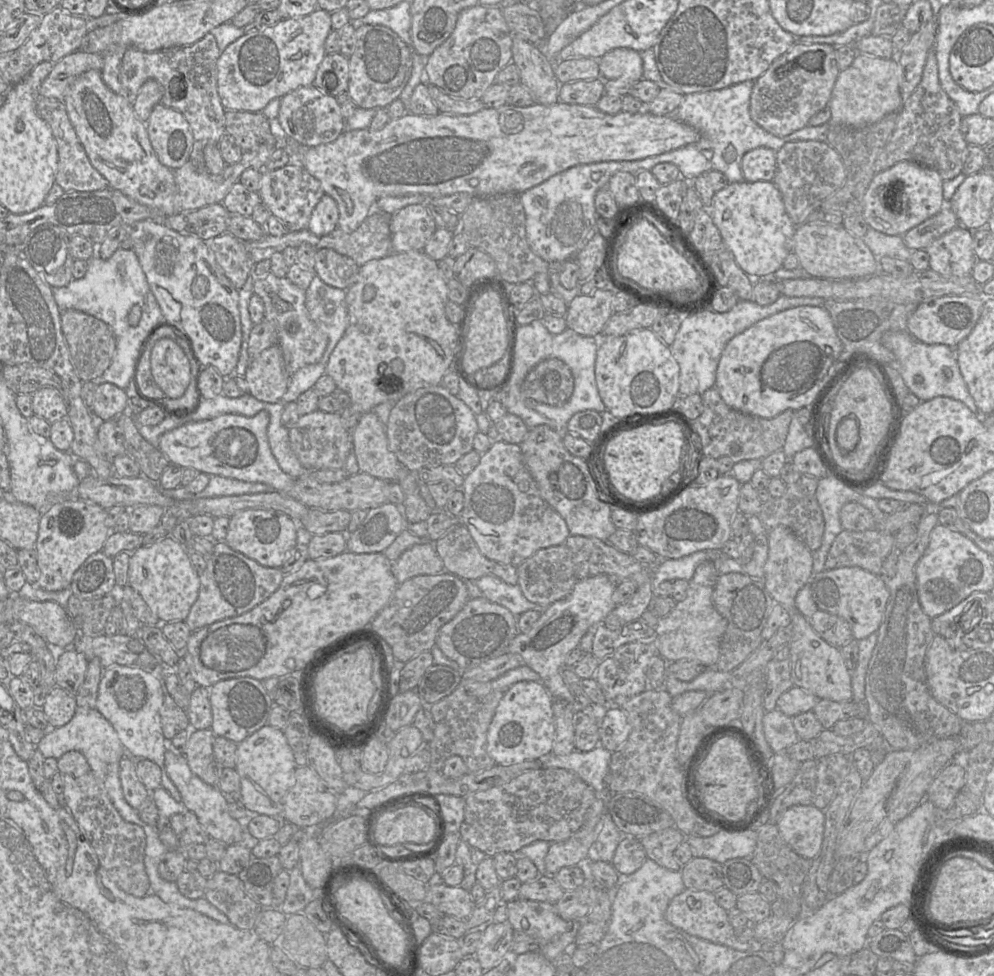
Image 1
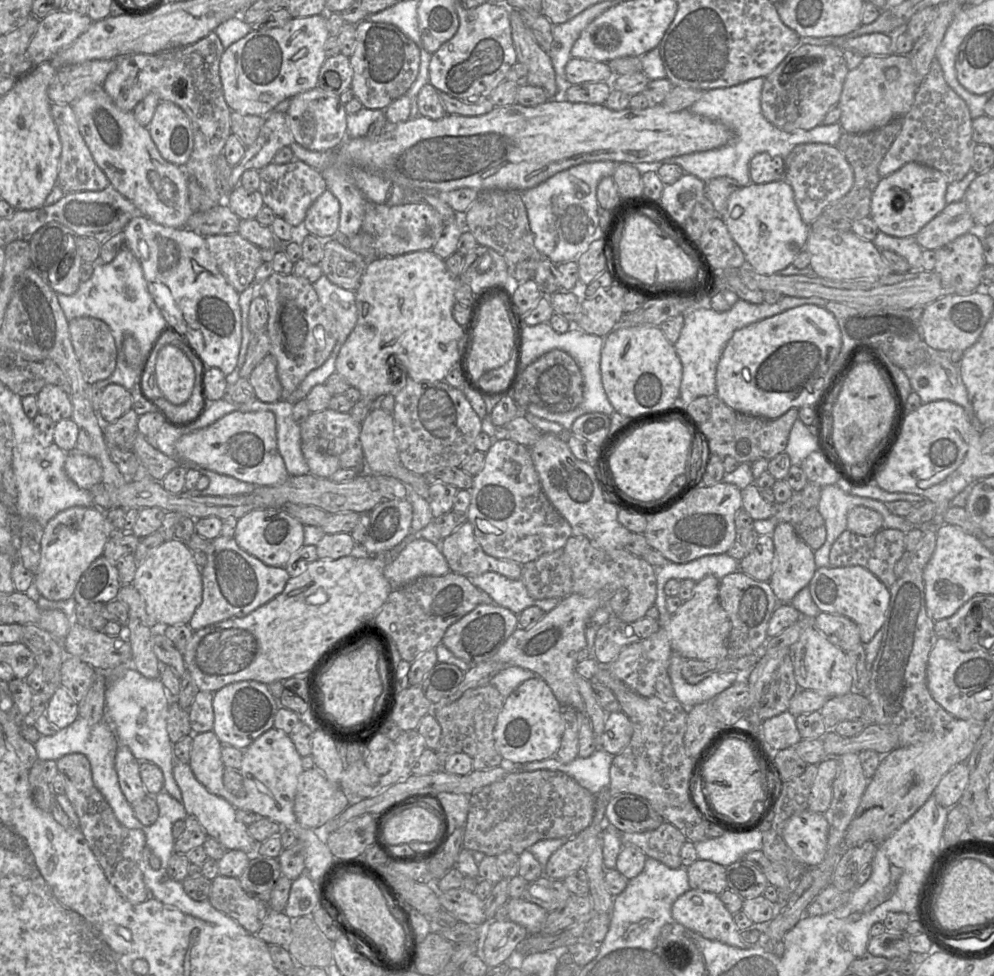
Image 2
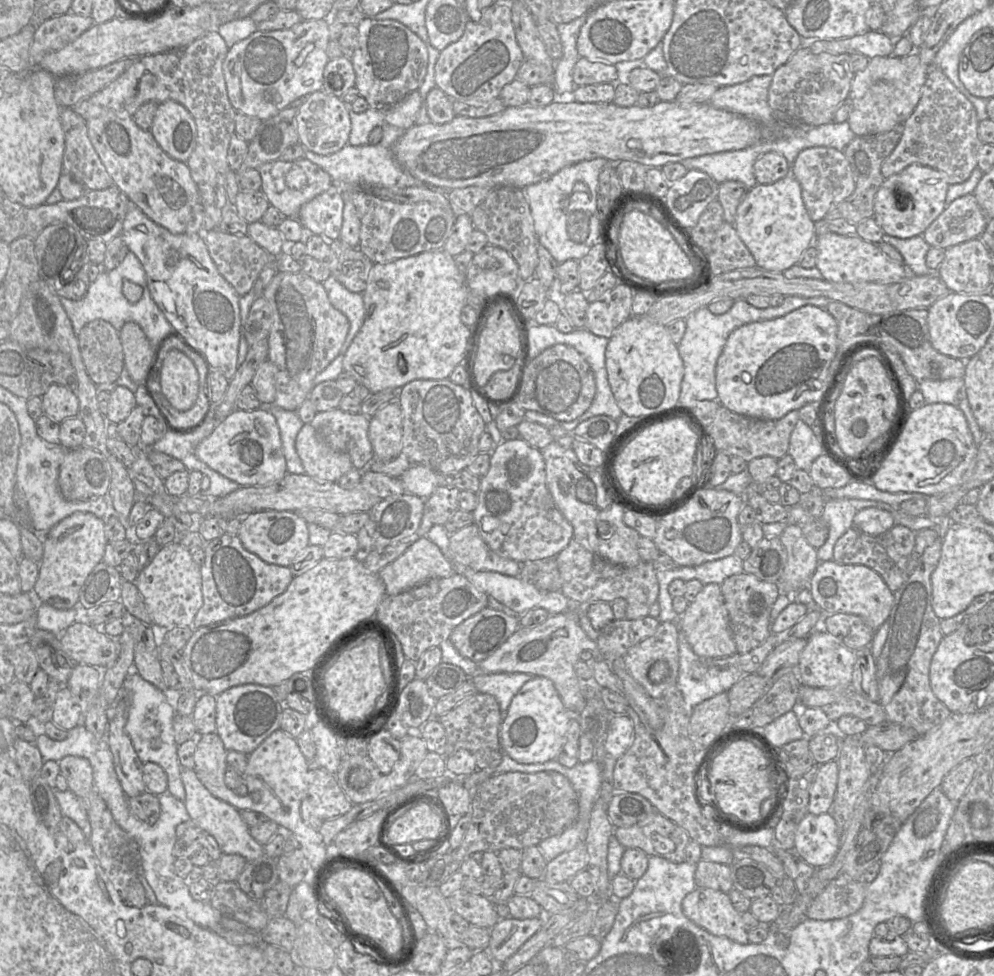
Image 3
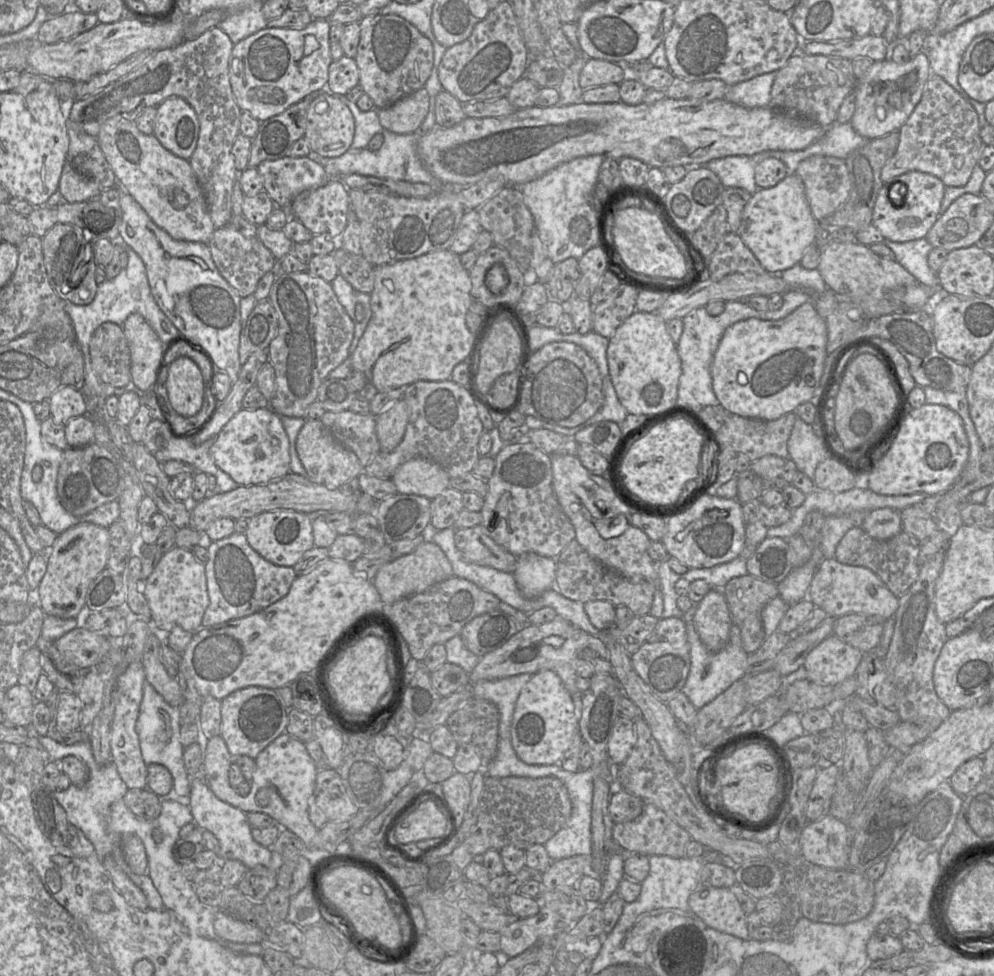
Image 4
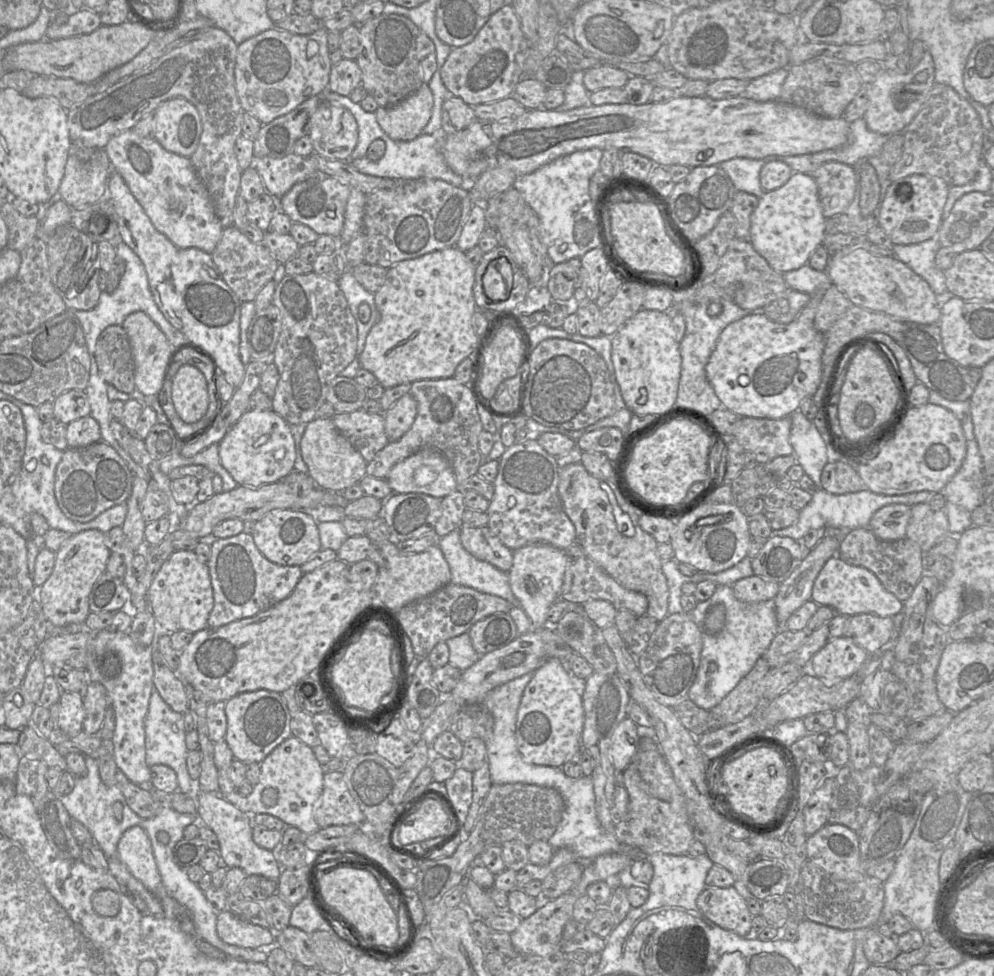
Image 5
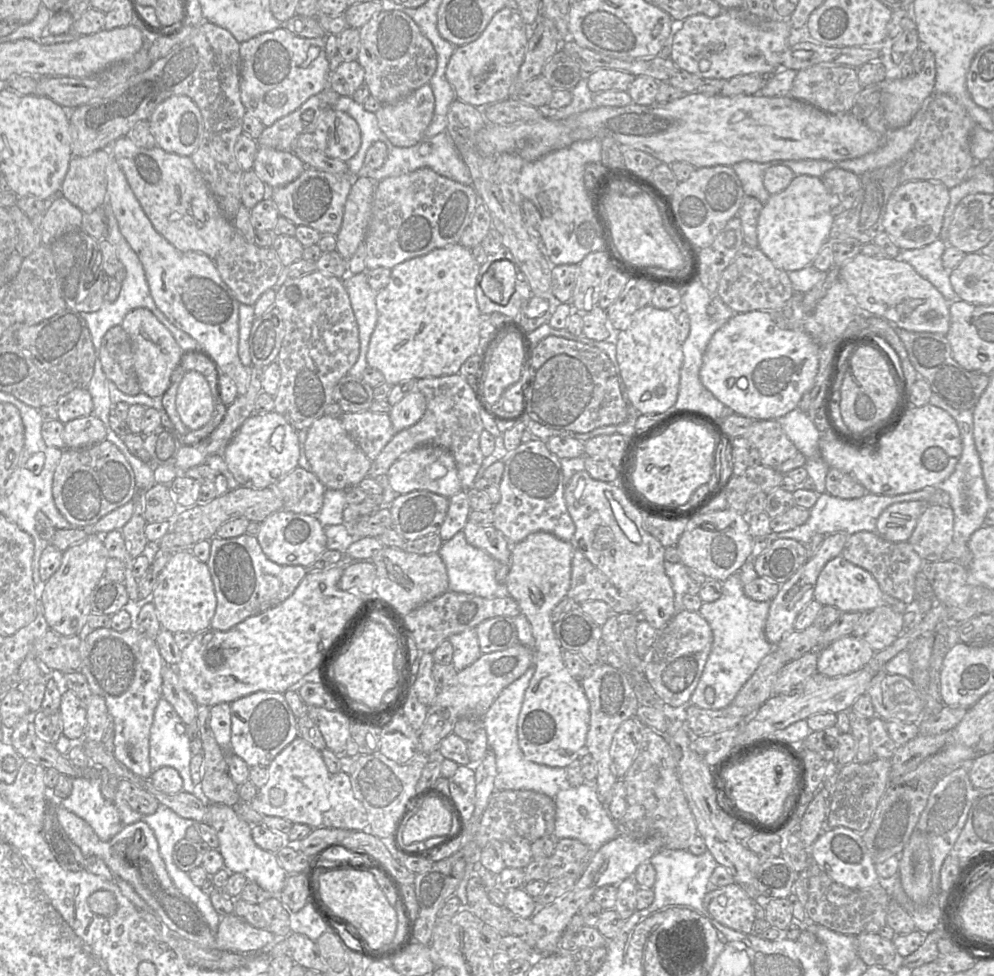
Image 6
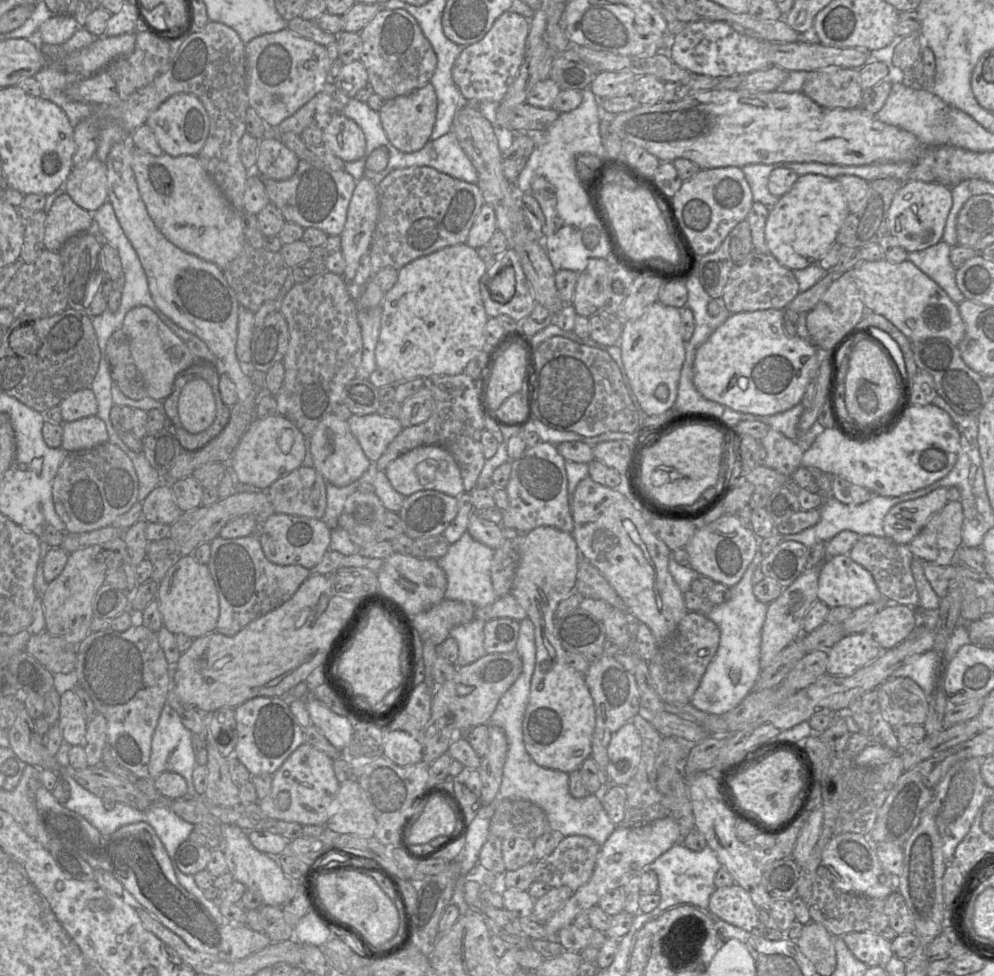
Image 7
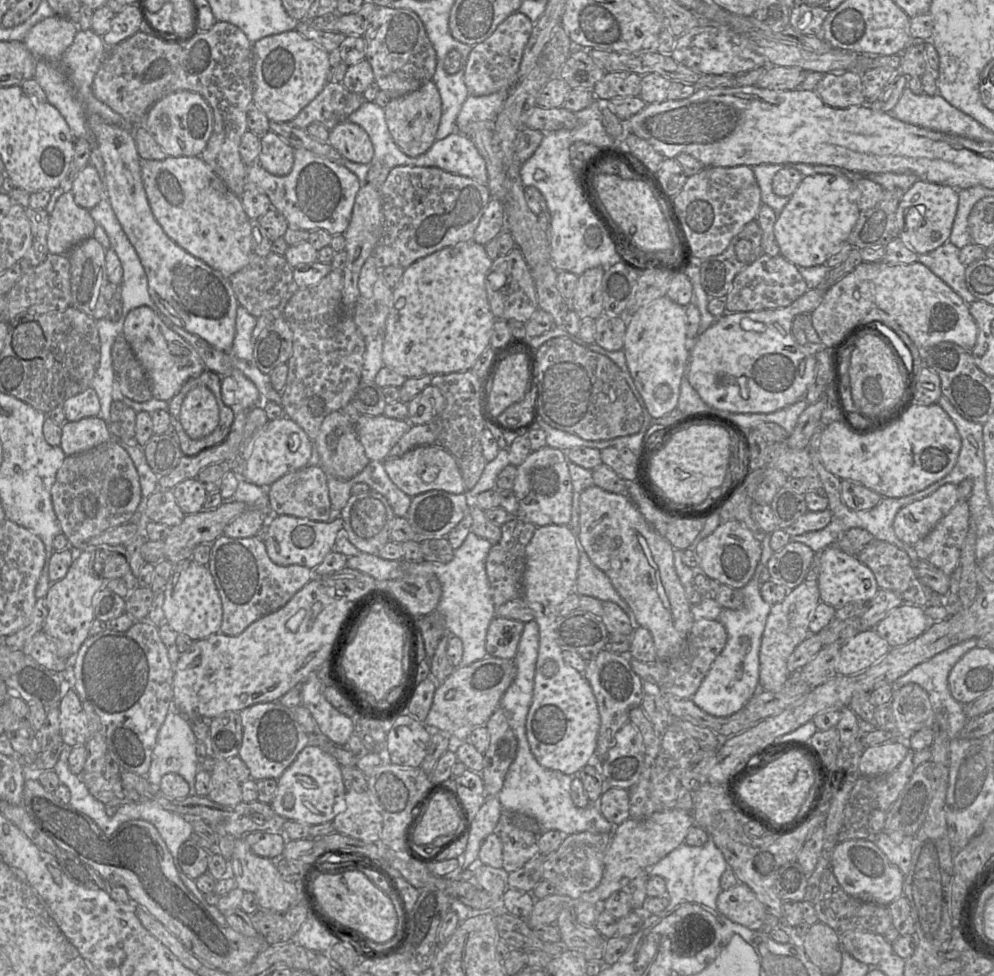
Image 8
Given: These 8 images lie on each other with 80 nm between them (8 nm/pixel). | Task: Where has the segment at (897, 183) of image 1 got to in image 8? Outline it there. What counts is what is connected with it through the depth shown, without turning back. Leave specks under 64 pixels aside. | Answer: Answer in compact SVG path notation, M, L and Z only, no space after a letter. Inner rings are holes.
M918 179L904 192L896 210L898 237L916 254L926 254L949 241L959 202L958 190L951 186L931 183Z

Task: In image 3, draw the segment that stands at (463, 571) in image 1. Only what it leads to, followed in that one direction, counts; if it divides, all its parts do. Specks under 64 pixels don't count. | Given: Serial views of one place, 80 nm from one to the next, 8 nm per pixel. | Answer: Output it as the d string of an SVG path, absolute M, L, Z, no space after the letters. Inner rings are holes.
M472 523L450 535L449 548L459 563L476 571L494 571L518 577L521 563L504 558L492 551Z

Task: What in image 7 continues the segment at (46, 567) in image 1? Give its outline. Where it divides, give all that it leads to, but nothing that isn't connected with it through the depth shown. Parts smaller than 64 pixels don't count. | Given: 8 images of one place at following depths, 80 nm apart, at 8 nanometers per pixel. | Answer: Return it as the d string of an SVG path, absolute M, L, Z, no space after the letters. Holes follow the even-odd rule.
M93 545L70 553L62 572L47 584L41 596L45 630L74 645L79 645L90 632L93 599L105 583L107 566L106 563L99 563L96 560L99 552L100 545Z

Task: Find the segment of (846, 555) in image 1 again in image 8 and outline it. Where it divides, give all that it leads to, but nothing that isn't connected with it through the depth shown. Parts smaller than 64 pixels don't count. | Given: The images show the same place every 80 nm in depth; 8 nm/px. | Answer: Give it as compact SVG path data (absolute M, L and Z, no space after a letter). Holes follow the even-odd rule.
M873 539L858 552L856 558L872 571L879 589L895 592L902 599L902 604L922 608L928 605L925 587L916 577L912 562L906 551L888 542Z

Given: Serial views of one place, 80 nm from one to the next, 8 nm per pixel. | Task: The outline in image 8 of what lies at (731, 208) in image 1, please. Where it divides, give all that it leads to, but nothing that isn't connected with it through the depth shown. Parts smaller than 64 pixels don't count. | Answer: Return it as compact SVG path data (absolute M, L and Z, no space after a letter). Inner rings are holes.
M804 176L774 224L780 255L797 267L824 265L848 240L860 215L857 201L855 183L846 176Z

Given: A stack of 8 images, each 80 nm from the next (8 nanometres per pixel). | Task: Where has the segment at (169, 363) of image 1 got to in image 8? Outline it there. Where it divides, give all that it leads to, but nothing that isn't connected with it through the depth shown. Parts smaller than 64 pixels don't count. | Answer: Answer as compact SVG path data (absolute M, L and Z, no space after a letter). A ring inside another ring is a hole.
M205 386L192 389L180 409L180 423L192 440L201 439L214 431L219 422L219 408L213 393Z

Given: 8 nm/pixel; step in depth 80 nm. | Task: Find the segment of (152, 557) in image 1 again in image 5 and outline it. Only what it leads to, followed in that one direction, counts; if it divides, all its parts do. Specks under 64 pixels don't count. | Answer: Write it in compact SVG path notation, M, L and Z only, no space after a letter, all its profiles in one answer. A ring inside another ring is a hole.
M175 550L163 562L147 591L149 610L155 620L169 633L196 633L206 627L214 606L213 589L207 563L198 560L194 551Z

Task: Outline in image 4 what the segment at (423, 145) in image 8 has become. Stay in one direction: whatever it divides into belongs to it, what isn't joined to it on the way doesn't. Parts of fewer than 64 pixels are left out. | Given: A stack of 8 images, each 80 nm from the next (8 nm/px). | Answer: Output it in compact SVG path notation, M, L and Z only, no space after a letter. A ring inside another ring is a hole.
M423 87L402 98L393 105L379 109L380 124L396 134L410 134L419 131L429 110L429 94Z

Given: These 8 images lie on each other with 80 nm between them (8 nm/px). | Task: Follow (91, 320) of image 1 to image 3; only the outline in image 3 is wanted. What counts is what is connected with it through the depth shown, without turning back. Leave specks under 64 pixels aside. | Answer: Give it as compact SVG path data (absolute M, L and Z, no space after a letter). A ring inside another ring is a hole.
M94 320L80 330L77 339L82 360L91 381L96 385L115 383L124 369L120 332L105 320Z

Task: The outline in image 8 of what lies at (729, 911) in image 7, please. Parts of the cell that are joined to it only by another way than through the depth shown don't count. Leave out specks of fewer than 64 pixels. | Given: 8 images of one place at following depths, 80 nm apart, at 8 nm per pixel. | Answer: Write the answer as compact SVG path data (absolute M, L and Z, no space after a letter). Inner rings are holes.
M739 882L732 888L721 890L717 897L717 908L729 920L750 930L759 930L767 914L755 893Z

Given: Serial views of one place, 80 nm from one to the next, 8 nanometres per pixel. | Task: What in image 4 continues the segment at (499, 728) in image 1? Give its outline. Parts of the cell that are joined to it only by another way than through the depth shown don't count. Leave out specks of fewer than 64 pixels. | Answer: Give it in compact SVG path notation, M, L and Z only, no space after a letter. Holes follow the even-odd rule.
M551 670L532 674L517 699L511 725L512 746L529 765L559 764L579 731L579 711L560 677Z

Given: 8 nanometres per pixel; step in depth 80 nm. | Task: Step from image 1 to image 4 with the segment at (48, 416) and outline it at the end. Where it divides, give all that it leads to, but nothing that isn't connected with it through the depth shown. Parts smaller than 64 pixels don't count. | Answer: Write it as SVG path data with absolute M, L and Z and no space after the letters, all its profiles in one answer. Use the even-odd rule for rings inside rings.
M62 387L48 399L50 413L56 424L65 425L69 420L88 413L88 401L83 392L73 387Z

